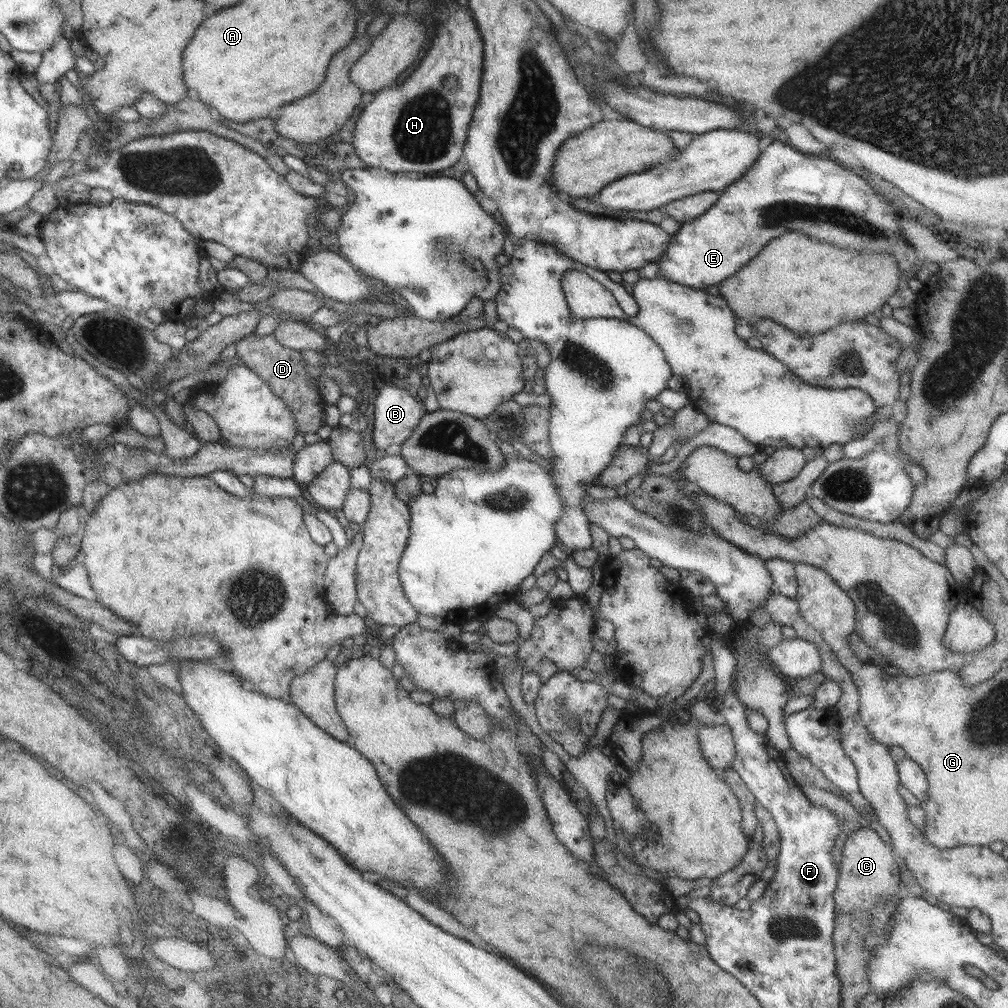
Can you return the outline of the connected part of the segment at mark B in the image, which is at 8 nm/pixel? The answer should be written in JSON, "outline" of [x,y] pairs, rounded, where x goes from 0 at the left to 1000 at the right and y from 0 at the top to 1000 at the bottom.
{"outline":[[[394,380],[384,381],[376,387],[371,398],[371,404],[369,438],[376,447],[382,447],[388,440],[398,441],[423,411],[420,399],[414,399],[404,387],[401,387]]]}

